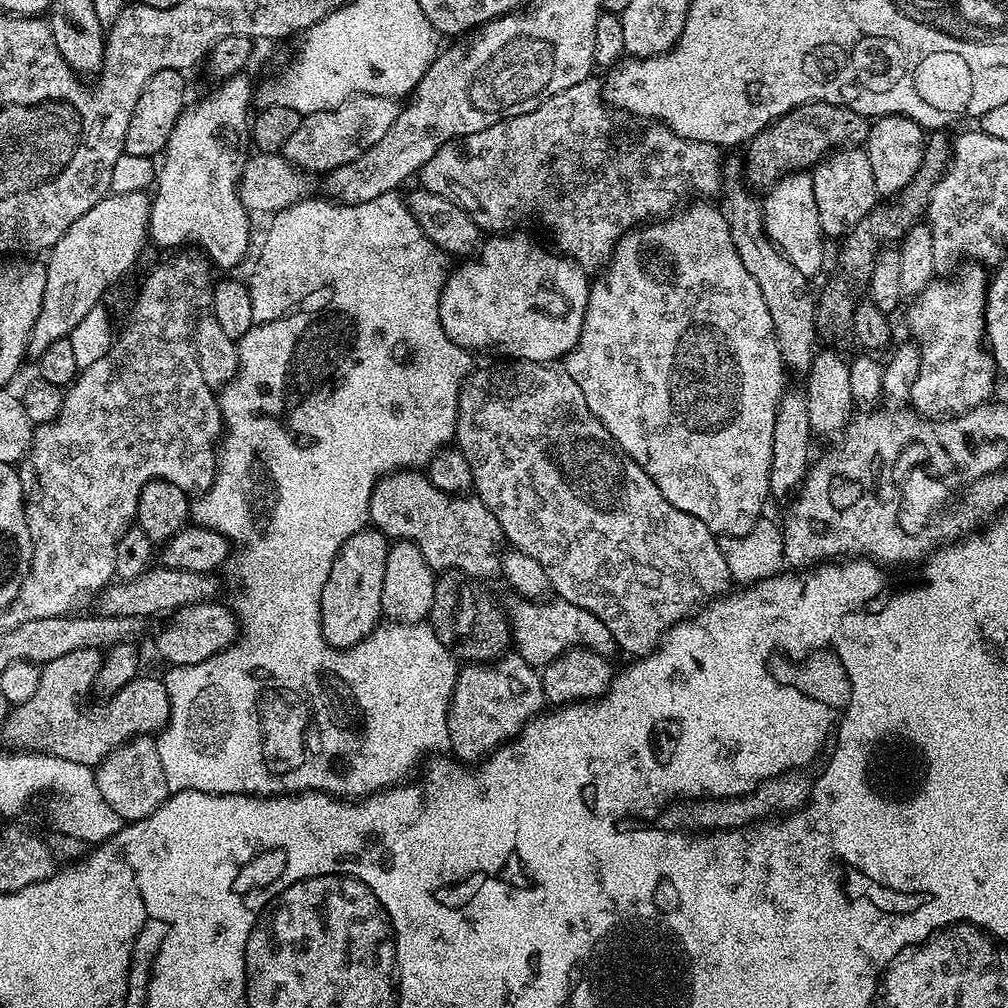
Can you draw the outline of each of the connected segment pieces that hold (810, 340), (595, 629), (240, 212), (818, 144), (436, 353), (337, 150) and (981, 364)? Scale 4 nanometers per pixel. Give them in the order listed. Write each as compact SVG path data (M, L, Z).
M725 163L722 168L723 191L728 191L728 208L726 215L730 226L730 238L734 238L734 250L738 250L738 258L742 258L742 266L750 270L754 282L758 282L758 290L762 290L762 298L770 309L770 318L774 322L774 334L778 342L780 357L784 360L785 369L792 368L800 374L807 373L812 367L814 349L817 347L818 329L816 327L816 306L818 303L814 292L808 289L809 277L794 270L794 266L785 258L780 249L766 234L764 229L764 205L761 197L751 196L744 189L745 181L739 180L742 168L736 164Z
M512 598L506 604L506 615L512 629L515 655L522 657L537 670L554 662L571 648L591 648L605 658L611 657L611 652L617 651L616 639L610 634L610 630L606 630L602 618L590 614L590 610L582 610L582 606L574 606L559 598L548 598L543 602Z
M248 74L231 76L229 80L223 81L216 89L209 94L208 100L200 100L196 105L185 107L184 113L178 118L178 122L174 126L174 130L170 130L170 138L168 145L162 153L162 161L158 168L158 175L154 185L154 195L152 196L152 209L150 210L150 218L148 219L148 235L151 243L156 243L160 248L168 248L164 250L179 250L185 246L198 248L200 251L208 255L208 259L212 261L217 269L220 268L236 268L244 260L244 255L248 252L248 235L251 234L252 228L248 225L250 214L242 206L240 201L240 175L244 169L244 163L248 161L250 155L250 114L248 116L248 107L254 104L254 84L252 88L252 80Z
M813 102L798 106L782 118L767 124L756 137L748 141L747 179L752 179L756 184L771 186L789 172L811 170L829 152L834 152L838 148L867 145L869 127L869 117L854 114L854 110L846 110L837 104Z
M387 192L370 202L357 204L342 204L328 198L316 199L299 200L271 217L272 225L256 256L252 277L246 280L250 302L254 302L254 322L238 341L240 365L236 377L218 392L224 431L216 453L216 476L212 479L212 485L199 493L190 504L191 519L199 527L222 534L229 545L236 547L237 544L240 547L240 552L233 551L225 560L222 572L228 575L230 583L240 584L230 604L242 635L225 652L206 662L181 668L172 666L167 669L168 673L163 673L162 679L169 694L169 720L155 737L155 742L158 758L162 758L162 770L166 770L169 793L196 790L216 792L221 796L283 796L326 792L337 798L363 798L405 783L425 759L424 752L440 754L443 748L445 751L449 747L448 707L452 701L458 661L450 650L446 650L446 646L442 646L442 642L438 642L431 623L384 622L362 642L341 650L331 648L322 634L320 603L322 586L326 586L326 578L330 574L330 566L334 566L338 550L369 523L370 494L376 483L397 470L423 469L434 454L455 441L460 388L473 371L474 356L467 348L452 341L442 326L440 295L448 280L450 260L426 236L422 226L418 226L403 195Z
M351 96L331 112L307 113L298 130L286 142L282 155L304 172L333 172L338 166L346 166L354 162L354 158L366 154L370 146L375 146L386 130L394 126L394 118L398 118L400 110L401 105L391 96Z
M965 263L951 278L933 279L920 293L911 297L908 328L912 331L911 339L920 347L920 369L914 378L910 404L919 415L946 415L951 418L993 399L992 391L996 388L998 369L992 361L991 352L984 345L984 311L988 302L990 276L983 270L979 263Z

